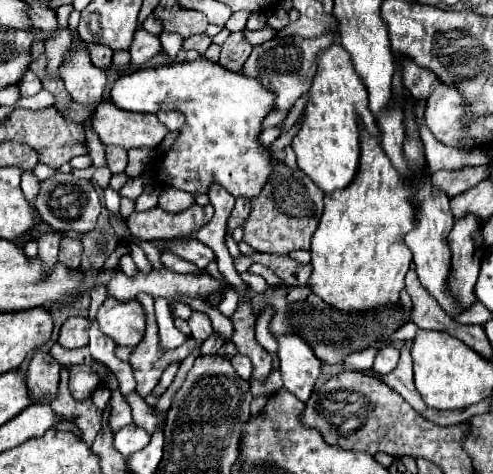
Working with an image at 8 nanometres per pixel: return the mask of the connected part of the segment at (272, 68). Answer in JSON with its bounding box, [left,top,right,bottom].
[243,35,335,109]

